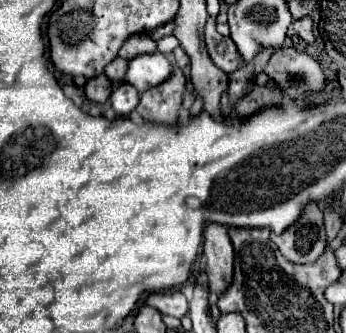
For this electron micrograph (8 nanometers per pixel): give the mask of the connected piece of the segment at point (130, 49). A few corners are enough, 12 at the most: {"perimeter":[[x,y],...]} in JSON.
{"perimeter":[[148,35],[130,37],[118,55],[134,59],[156,51]]}

